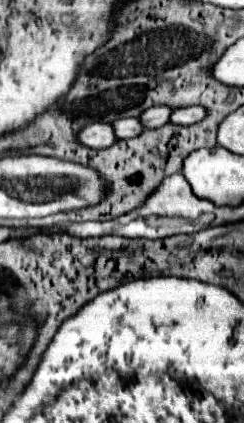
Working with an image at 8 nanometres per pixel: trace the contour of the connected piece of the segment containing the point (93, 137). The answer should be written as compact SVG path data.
M87 124L77 132L77 140L87 148L109 148L117 138L113 136L111 124Z

